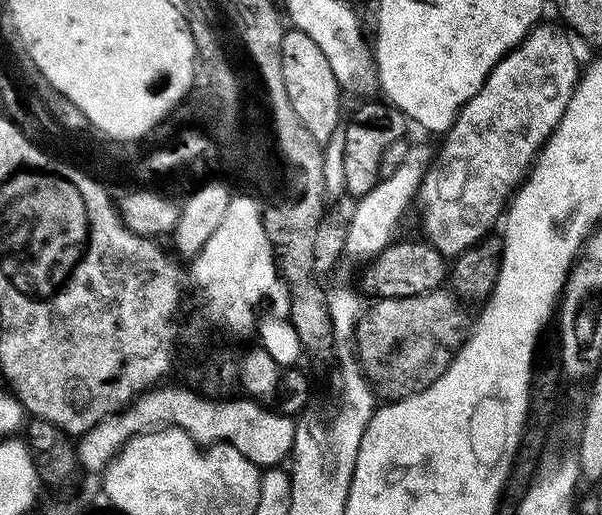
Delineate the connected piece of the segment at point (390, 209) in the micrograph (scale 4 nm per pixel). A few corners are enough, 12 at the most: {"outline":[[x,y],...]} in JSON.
{"outline":[[410,146],[351,217],[346,256],[380,253],[414,206],[431,151]]}

